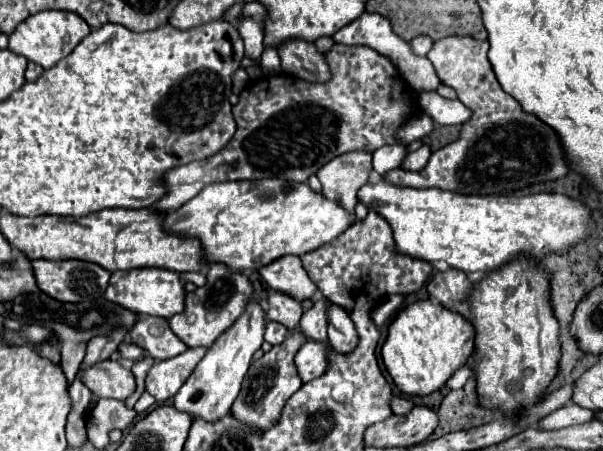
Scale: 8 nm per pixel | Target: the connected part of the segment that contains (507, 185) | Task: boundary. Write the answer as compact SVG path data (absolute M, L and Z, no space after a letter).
M444 37L434 41L434 47L430 49L428 59L436 67L436 75L440 83L452 87L458 99L472 109L472 119L464 123L460 139L456 143L450 143L448 147L432 153L428 165L422 171L404 171L398 167L386 173L384 179L404 187L438 187L438 189L448 189L456 193L492 195L492 193L508 193L514 189L522 189L540 181L552 181L552 179L564 177L570 171L556 133L552 133L552 129L548 129L548 125L544 125L540 119L526 115L518 107L518 101L508 97L508 93L500 91L500 85L486 57L486 51L488 51L488 41L478 41L472 37Z

